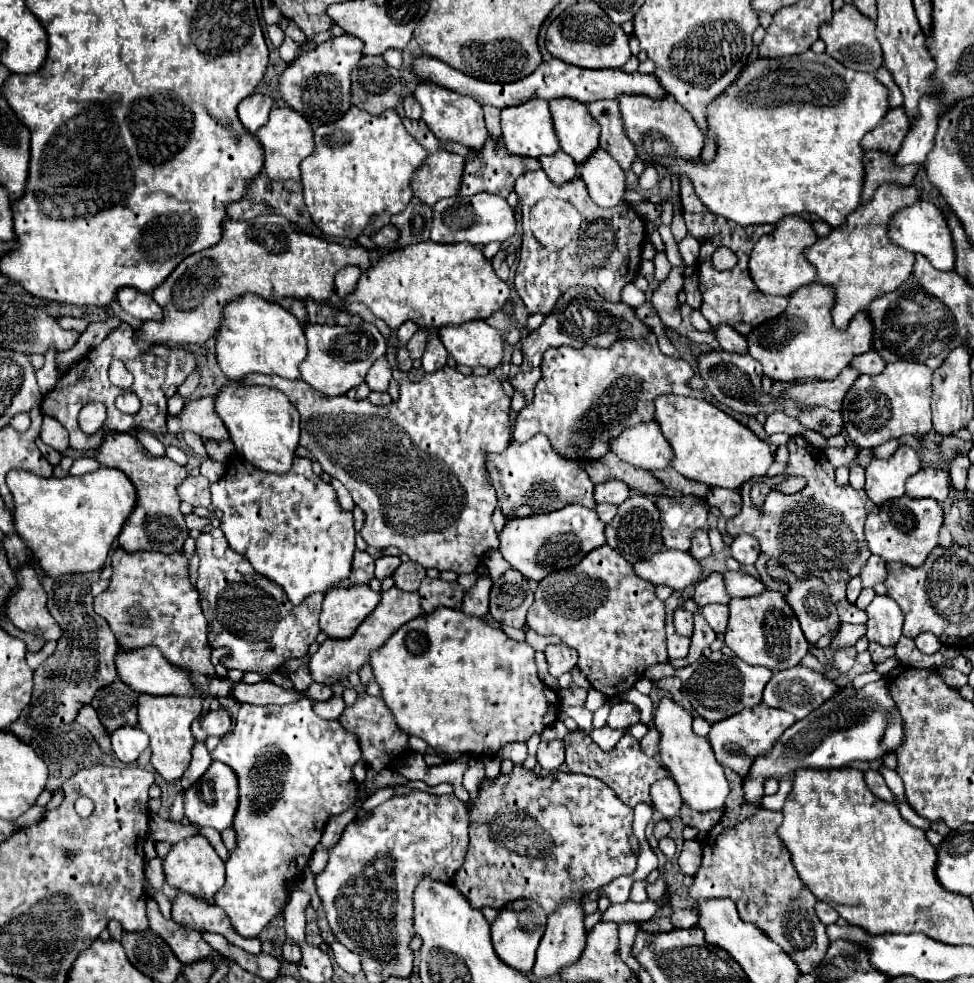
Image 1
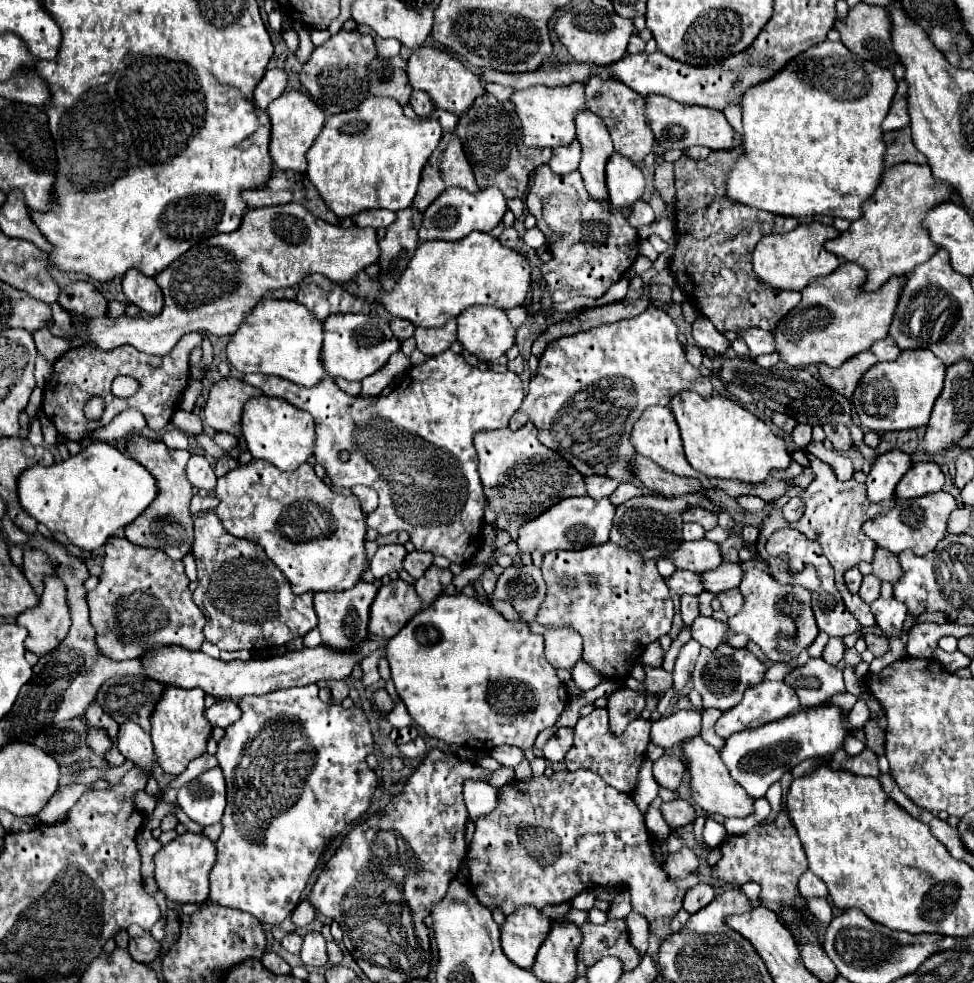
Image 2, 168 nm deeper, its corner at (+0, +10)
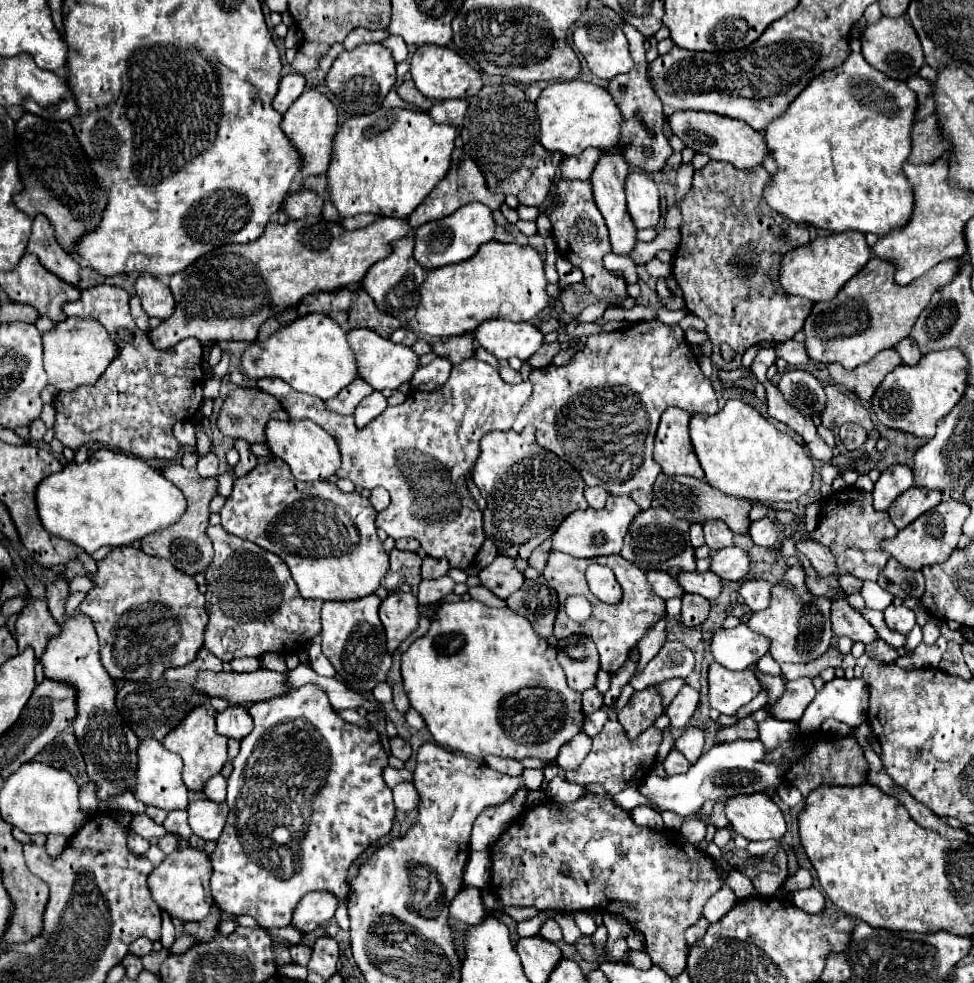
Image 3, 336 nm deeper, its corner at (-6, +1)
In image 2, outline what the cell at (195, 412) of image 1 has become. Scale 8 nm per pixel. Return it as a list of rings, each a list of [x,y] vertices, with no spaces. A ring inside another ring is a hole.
[[[223,378],[213,384],[203,406],[205,422],[217,432],[241,436],[241,410],[247,400],[257,396],[263,396],[259,388],[253,388],[239,378]]]

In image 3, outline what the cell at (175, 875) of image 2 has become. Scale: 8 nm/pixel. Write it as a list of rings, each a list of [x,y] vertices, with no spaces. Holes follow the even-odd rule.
[[[181,847],[167,855],[161,865],[153,869],[149,875],[149,889],[155,903],[165,909],[171,917],[177,917],[185,923],[201,921],[209,915],[213,907],[213,899],[209,893],[209,877],[211,877],[211,859],[203,849],[197,847]]]

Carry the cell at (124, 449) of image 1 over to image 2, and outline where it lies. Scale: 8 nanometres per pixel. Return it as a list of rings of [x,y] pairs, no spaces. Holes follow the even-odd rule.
[[[133,436],[133,442],[127,444],[127,452],[133,460],[143,464],[157,480],[159,494],[153,504],[125,528],[127,540],[137,546],[151,546],[163,550],[171,560],[183,560],[193,550],[193,518],[189,512],[189,502],[193,496],[193,486],[187,480],[185,466],[189,460],[189,450],[171,450],[163,442],[153,442],[143,436]]]

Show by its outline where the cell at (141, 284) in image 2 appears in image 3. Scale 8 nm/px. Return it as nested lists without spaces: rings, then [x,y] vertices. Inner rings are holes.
[[[143,273],[143,275],[139,275],[139,279],[135,283],[135,291],[149,317],[157,317],[161,321],[171,317],[175,301],[169,291],[169,285],[163,279]]]

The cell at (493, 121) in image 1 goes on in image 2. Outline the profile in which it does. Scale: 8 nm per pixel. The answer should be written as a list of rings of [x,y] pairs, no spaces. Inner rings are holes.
[[[485,84],[485,90],[487,90],[489,94],[493,94],[499,102],[509,100],[511,94],[515,92],[515,90],[509,90],[509,88],[505,88],[505,86],[495,86],[495,84]]]

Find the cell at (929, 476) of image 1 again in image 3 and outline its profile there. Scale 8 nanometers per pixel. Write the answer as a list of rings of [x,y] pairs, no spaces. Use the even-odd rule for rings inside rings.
[[[911,487],[907,493],[899,495],[895,503],[889,507],[891,521],[897,529],[907,527],[911,521],[915,521],[921,513],[929,511],[931,507],[939,505],[943,501],[941,491],[927,491],[923,487]]]

